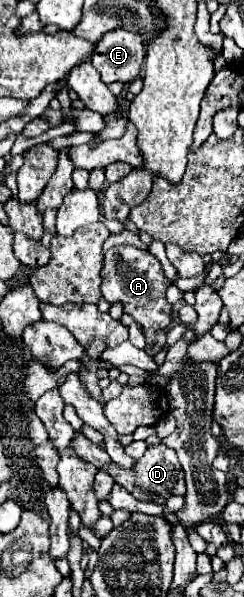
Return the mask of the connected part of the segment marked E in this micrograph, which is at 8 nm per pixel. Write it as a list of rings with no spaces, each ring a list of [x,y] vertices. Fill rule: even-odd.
[[[121,29],[105,33],[103,39],[95,45],[95,53],[91,57],[93,67],[101,73],[105,83],[131,83],[139,75],[143,61],[143,37],[139,33]]]

